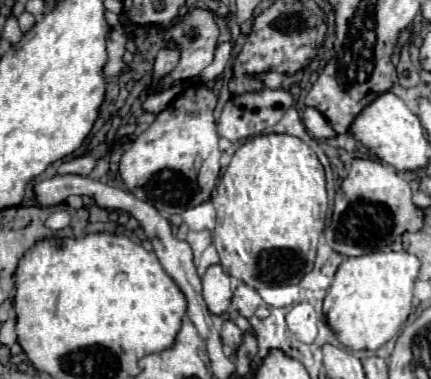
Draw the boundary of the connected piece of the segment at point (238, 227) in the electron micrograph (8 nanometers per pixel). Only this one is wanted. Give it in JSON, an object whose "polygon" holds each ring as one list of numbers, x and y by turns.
{"polygon":[[262,134,246,140,234,152,232,162,220,178,220,188,216,188,216,198,212,204,218,214,212,244,218,250,222,268,230,276,258,290,262,286,298,284,302,274,308,274,314,268,316,246,324,230,328,206,326,178,318,156,300,138,290,134]]}

